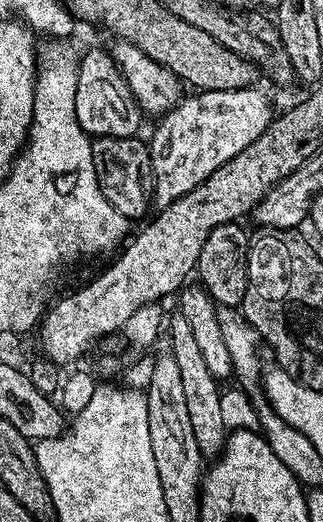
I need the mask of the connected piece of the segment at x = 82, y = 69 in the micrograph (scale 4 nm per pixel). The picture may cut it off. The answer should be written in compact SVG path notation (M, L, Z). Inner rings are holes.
M92 48L78 60L78 86L74 94L74 114L78 126L90 138L135 136L142 119L140 105L136 103L120 67L112 58L111 51Z

